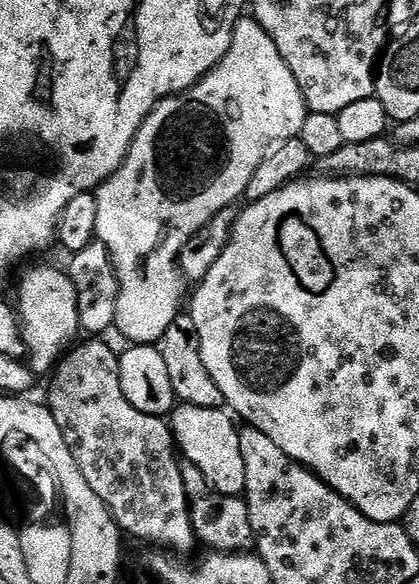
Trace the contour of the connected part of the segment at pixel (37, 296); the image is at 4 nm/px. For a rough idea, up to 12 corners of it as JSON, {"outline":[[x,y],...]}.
{"outline":[[38,264],[18,280],[28,366],[47,375],[79,335],[69,275]]}

